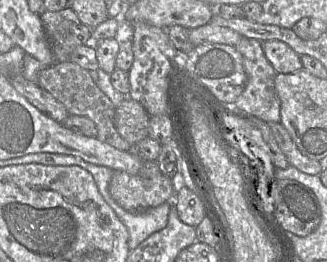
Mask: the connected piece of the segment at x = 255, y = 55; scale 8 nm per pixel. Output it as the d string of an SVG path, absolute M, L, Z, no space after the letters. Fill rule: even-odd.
M242 37L234 46L242 56L247 81L243 93L232 107L235 113L250 115L265 123L280 123L280 101L275 90L277 73L265 57L262 45L258 40Z

